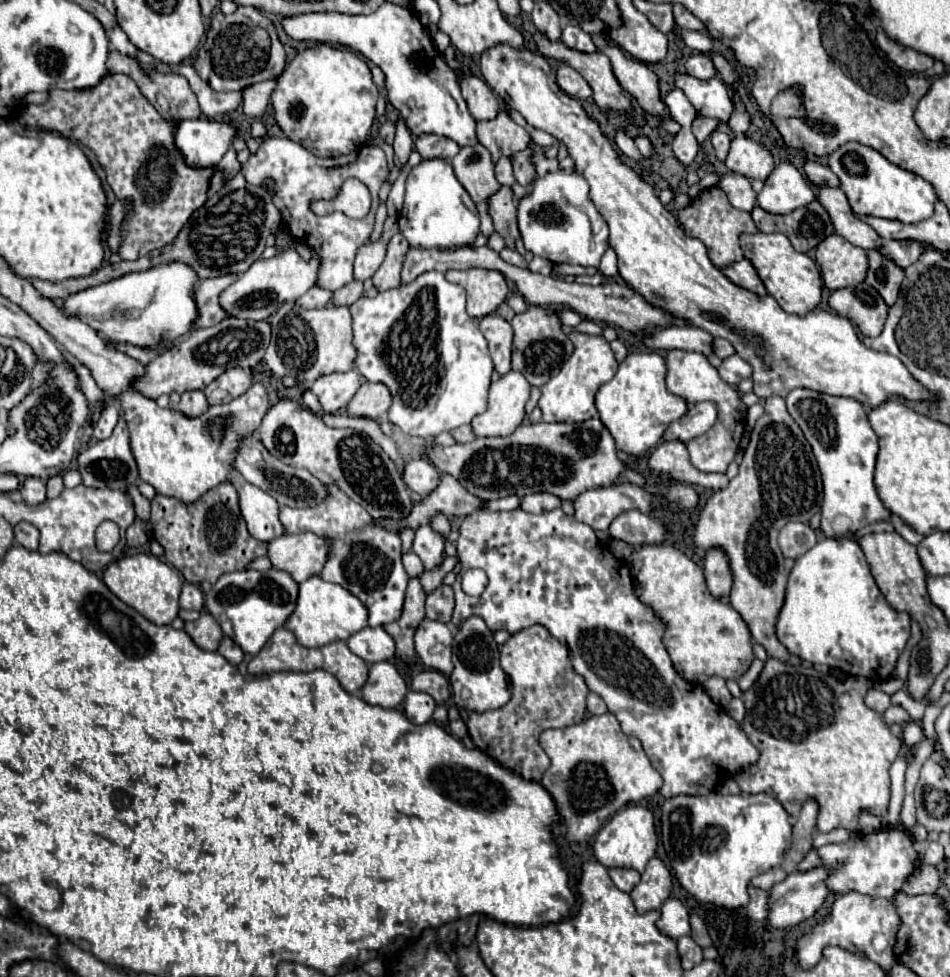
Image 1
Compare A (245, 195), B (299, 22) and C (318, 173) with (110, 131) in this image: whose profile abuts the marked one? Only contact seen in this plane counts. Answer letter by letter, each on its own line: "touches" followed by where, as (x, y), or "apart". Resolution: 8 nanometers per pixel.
A: touches (180, 229)
B: apart
C: apart

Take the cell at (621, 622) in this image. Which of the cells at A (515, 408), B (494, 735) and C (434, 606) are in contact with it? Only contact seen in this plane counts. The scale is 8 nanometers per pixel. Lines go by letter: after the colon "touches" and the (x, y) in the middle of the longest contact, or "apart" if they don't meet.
A: apart
B: touches (560, 642)
C: touches (454, 604)

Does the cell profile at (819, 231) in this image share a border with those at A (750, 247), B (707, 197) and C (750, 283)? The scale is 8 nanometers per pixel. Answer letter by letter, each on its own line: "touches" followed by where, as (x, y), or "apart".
A: touches (789, 240)
B: touches (754, 221)
C: apart

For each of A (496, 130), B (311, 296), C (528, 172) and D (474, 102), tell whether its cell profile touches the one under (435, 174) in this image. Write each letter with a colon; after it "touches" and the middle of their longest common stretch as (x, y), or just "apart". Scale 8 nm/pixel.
A: apart
B: apart
C: apart
D: apart

